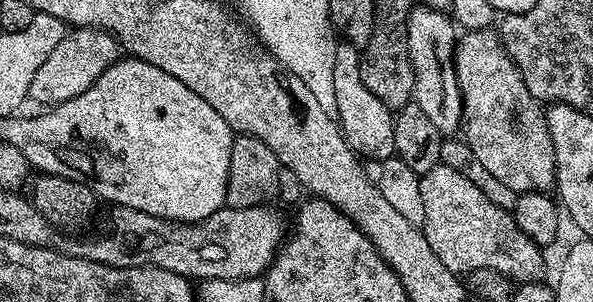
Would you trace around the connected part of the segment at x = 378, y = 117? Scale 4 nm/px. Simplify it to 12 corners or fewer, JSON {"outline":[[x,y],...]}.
{"outline":[[339,44],[333,108],[359,158],[395,156],[395,114],[364,87],[359,46]]}

